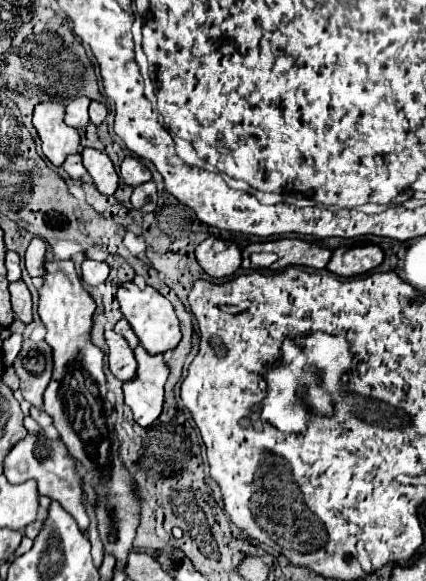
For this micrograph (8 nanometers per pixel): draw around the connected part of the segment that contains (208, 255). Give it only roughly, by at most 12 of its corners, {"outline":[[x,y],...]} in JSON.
{"outline":[[210,236],[196,248],[198,264],[212,278],[242,266],[242,248],[230,242],[214,250]]}

